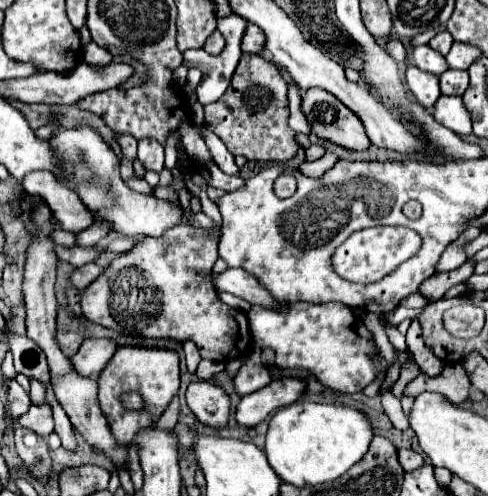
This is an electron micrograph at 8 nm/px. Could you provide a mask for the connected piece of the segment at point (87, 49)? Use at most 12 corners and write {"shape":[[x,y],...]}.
{"shape":[[91,42],[84,47],[88,64],[107,66],[113,58]]}

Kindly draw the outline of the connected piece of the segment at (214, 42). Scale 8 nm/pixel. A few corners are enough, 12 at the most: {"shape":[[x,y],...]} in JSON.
{"shape":[[218,30],[208,36],[204,50],[220,54],[224,48],[224,36]]}

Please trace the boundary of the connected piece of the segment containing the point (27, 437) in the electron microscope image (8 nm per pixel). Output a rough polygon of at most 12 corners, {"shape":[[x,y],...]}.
{"shape":[[16,428],[16,452],[32,476],[50,474],[44,438],[28,428]]}

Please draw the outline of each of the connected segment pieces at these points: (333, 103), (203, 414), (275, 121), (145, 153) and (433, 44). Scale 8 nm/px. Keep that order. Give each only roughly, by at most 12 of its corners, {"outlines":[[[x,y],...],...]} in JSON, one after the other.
{"outlines":[[[308,88],[312,134],[346,150],[370,148],[360,118],[330,92]],[[192,382],[186,402],[202,424],[222,428],[230,398],[208,382]],[[242,54],[228,90],[206,104],[210,128],[234,156],[286,162],[286,82]],[[156,140],[138,142],[144,170],[164,168],[164,148]],[[446,30],[430,40],[430,48],[446,54],[452,46],[452,36]]]}

